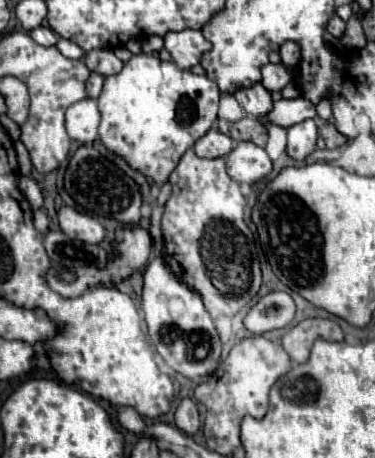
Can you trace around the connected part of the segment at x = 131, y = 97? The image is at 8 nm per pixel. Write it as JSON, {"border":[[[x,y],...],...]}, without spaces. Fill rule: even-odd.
{"border":[[[133,55],[121,73],[105,79],[97,99],[101,111],[99,137],[109,151],[121,155],[133,169],[165,183],[181,155],[215,125],[219,97],[217,83],[205,75],[181,71],[173,61],[165,63],[153,55]]]}

